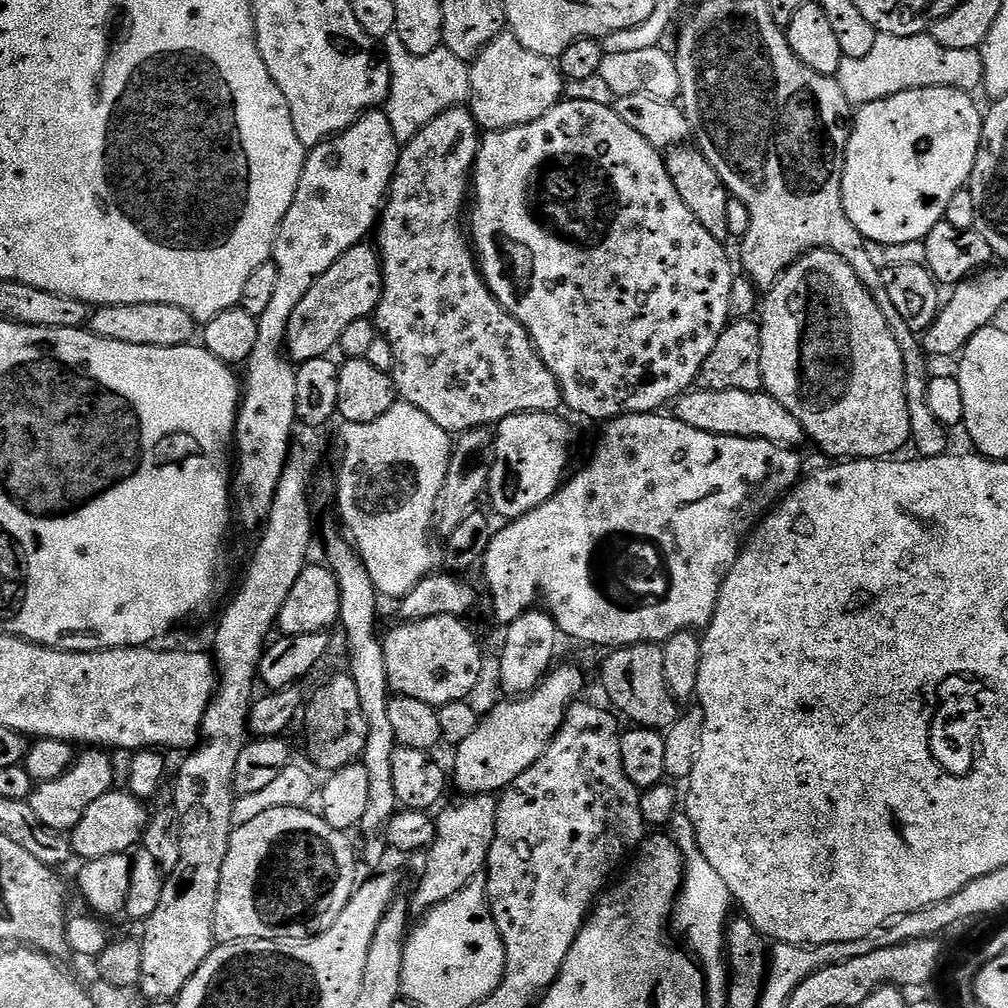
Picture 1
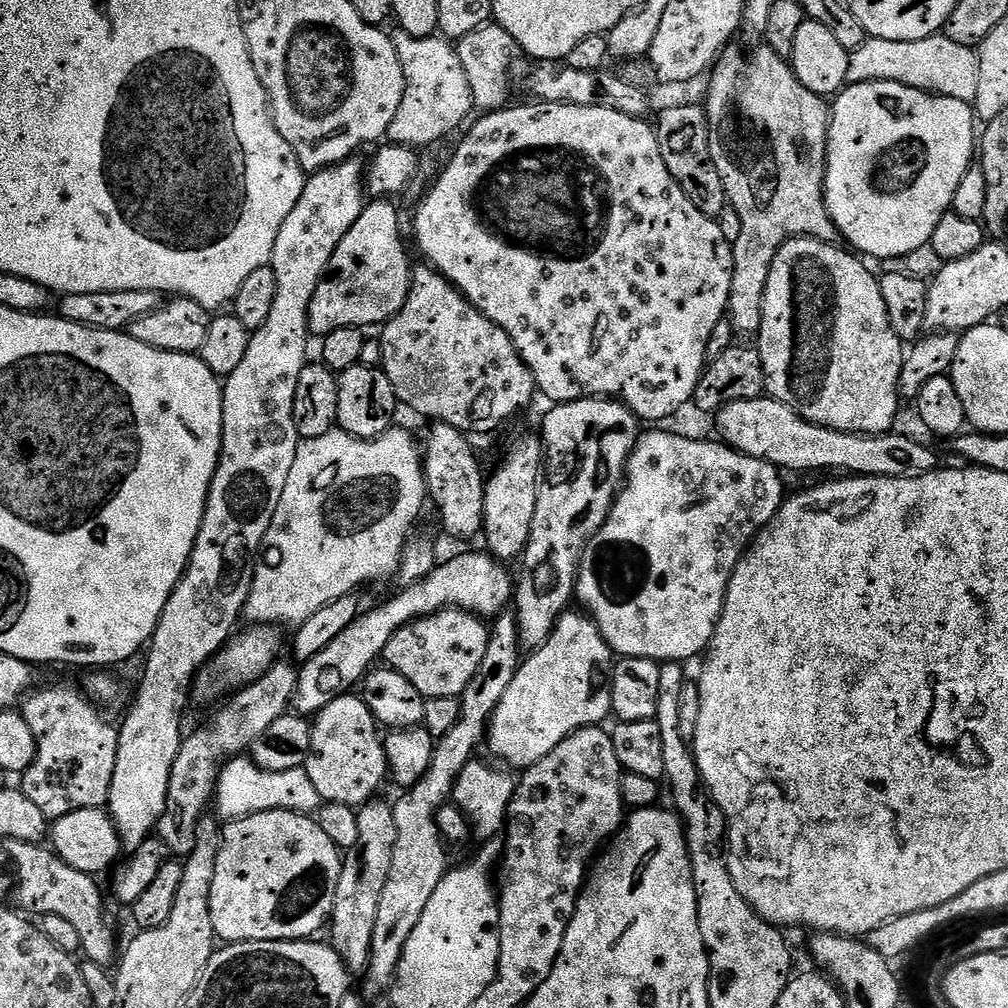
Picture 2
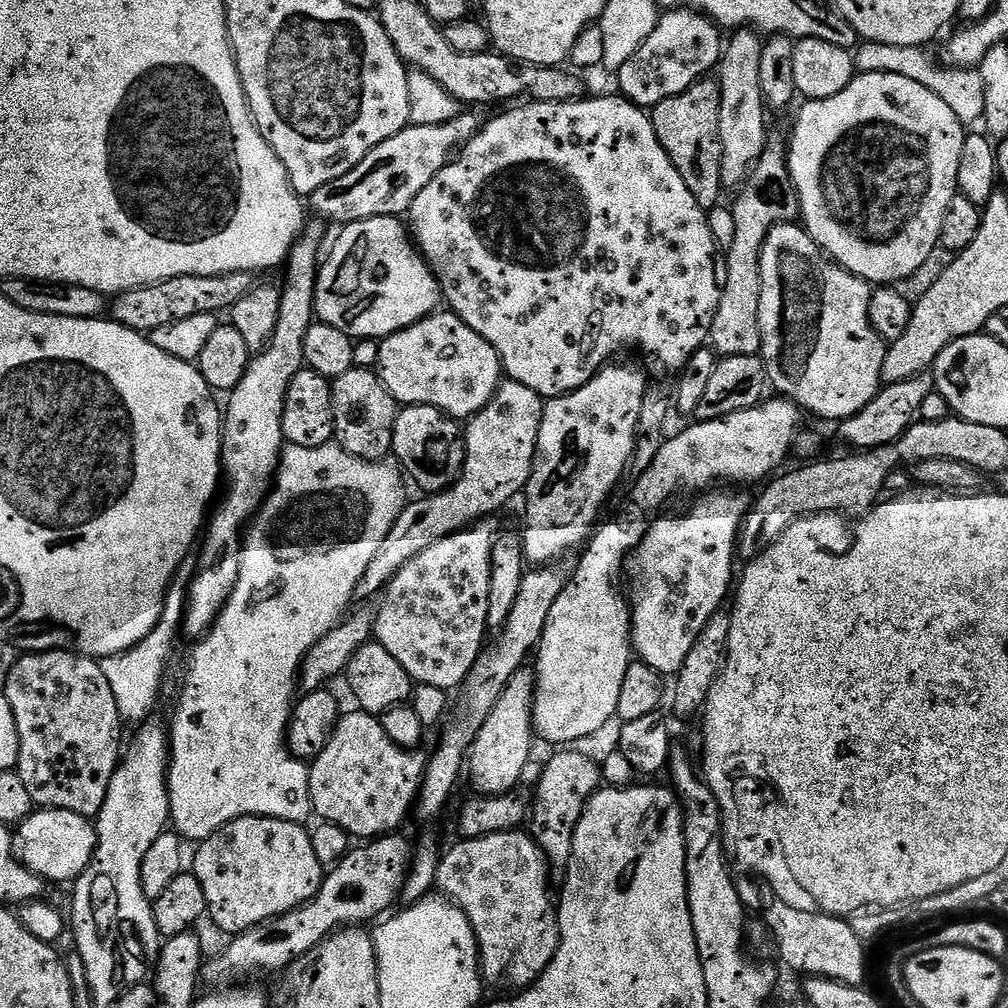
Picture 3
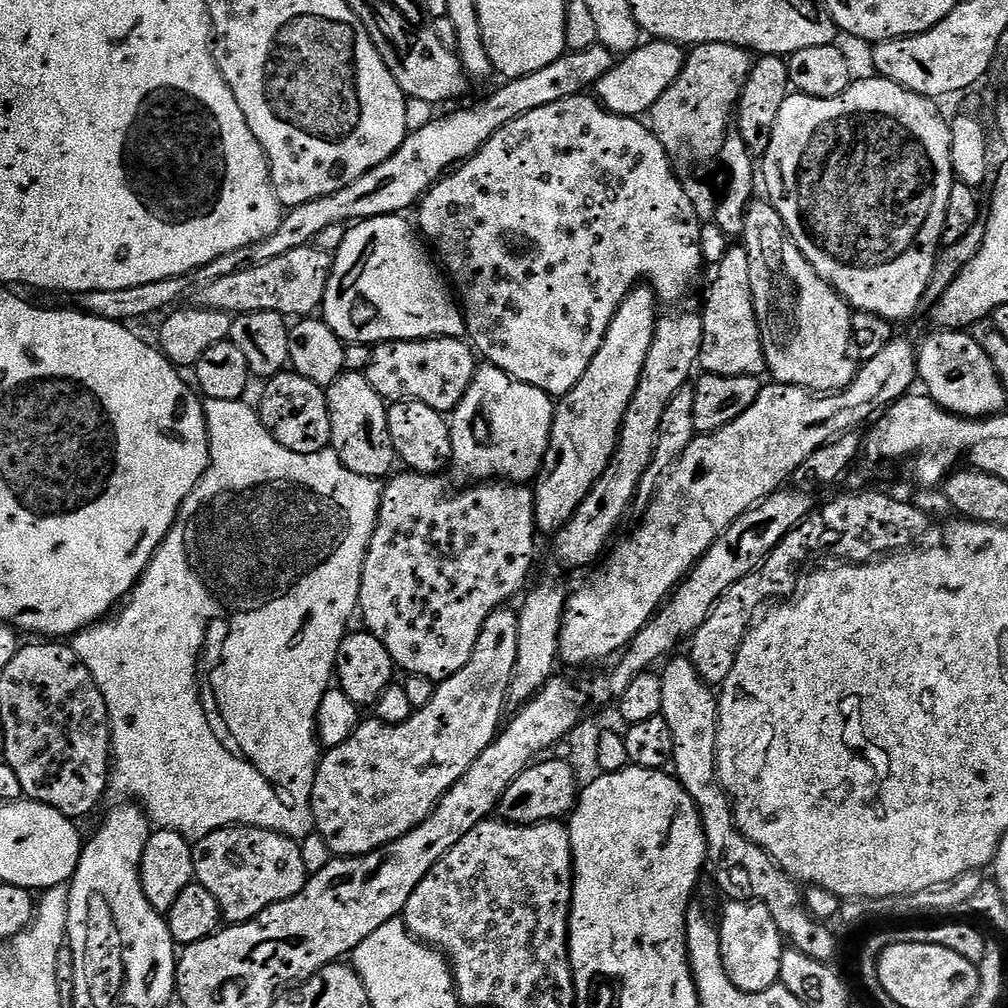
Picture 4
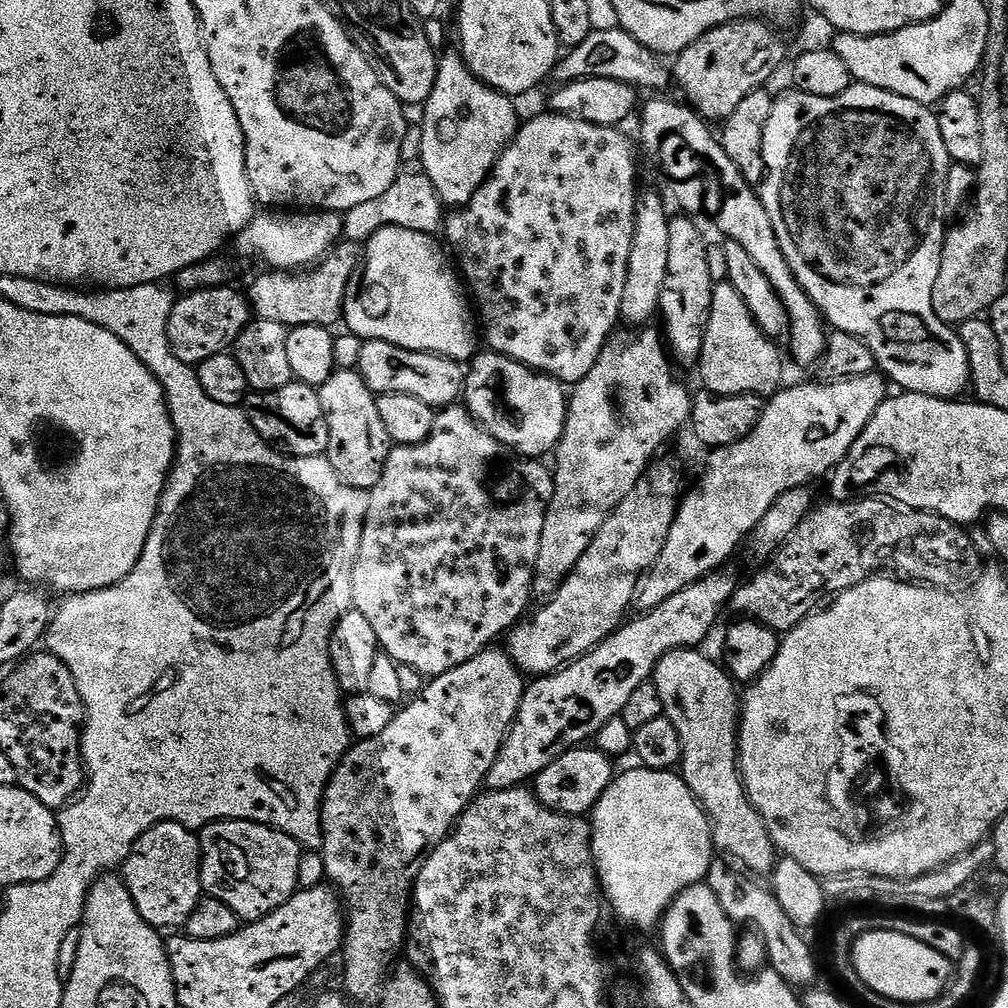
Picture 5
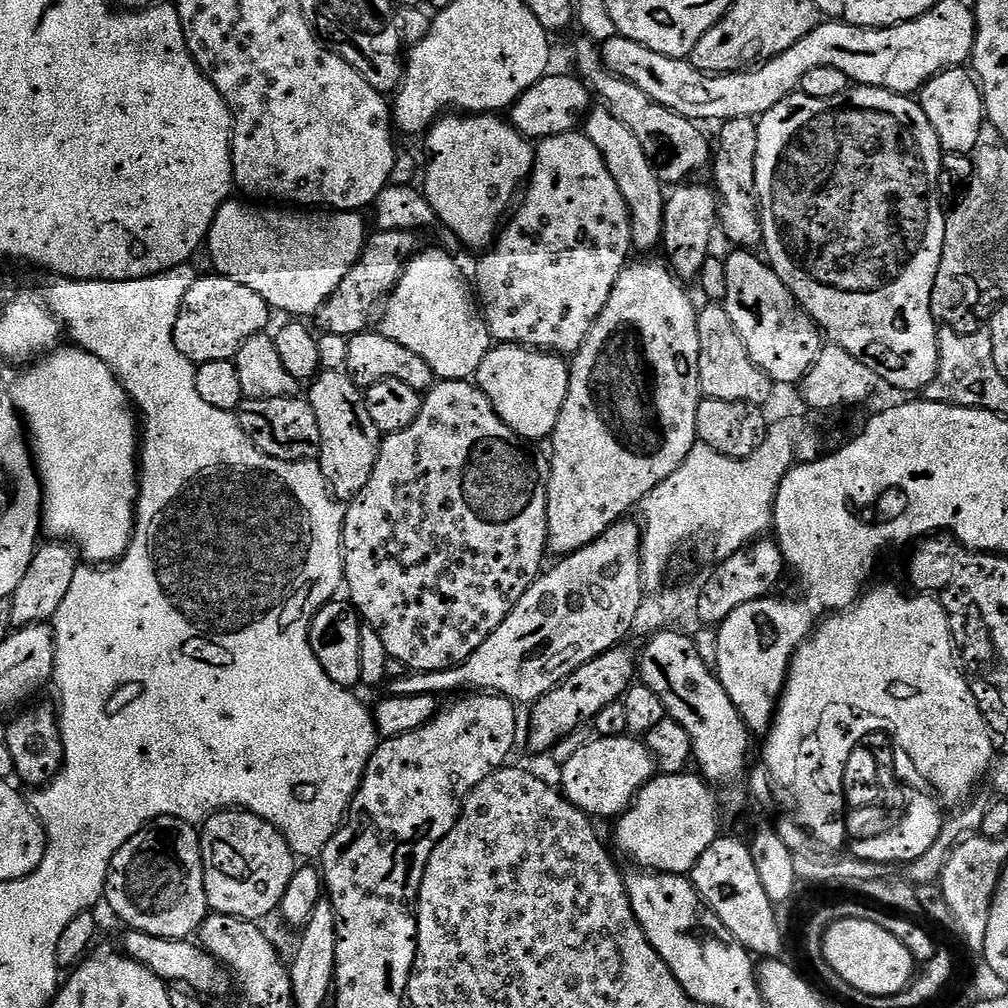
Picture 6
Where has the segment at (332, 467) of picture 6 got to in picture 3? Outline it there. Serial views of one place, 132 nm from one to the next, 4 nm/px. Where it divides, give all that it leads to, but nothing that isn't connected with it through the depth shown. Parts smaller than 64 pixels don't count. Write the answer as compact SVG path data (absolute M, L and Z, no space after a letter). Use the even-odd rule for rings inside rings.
M353 366L331 381L334 402L335 443L363 460L383 461L392 451L398 405L371 368Z

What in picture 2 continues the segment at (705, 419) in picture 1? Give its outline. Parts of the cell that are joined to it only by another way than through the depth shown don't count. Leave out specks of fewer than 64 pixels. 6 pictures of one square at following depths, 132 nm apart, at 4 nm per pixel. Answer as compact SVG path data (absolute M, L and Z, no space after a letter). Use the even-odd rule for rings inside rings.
M759 396L746 402L730 402L715 413L719 439L736 452L750 458L765 460L775 468L788 472L824 472L833 468L836 474L853 476L885 476L886 478L914 478L938 467L936 452L911 440L899 436L893 430L882 436L862 436L859 432L835 432L804 420L790 406Z

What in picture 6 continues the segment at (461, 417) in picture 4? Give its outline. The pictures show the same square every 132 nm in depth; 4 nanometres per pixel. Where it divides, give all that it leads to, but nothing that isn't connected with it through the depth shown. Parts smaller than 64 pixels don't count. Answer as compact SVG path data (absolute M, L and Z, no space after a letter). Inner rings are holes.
M519 344L492 347L482 358L474 377L476 387L490 398L498 418L510 426L523 440L547 441L558 426L558 414L568 393L569 361L563 355L525 348Z

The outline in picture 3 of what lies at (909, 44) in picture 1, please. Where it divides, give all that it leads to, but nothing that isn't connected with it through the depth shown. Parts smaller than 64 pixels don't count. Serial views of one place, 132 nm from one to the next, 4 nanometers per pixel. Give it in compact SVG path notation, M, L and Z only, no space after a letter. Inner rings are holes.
M864 42L855 49L857 73L866 74L902 74L902 78L910 78L914 82L922 82L926 90L934 90L954 114L966 126L983 121L986 110L986 86L982 86L982 74L976 68L950 68L947 64L936 60L924 48L907 48L906 46L886 46Z

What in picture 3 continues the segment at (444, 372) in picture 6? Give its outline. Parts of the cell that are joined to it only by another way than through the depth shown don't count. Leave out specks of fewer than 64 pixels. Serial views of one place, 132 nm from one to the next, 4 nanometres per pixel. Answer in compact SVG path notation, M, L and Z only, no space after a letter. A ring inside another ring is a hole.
M394 216L366 218L362 222L345 224L340 237L332 244L332 253L316 273L316 310L319 323L334 326L342 334L357 340L383 340L398 330L406 330L414 322L431 316L442 304L440 284L428 263L420 255L403 219Z

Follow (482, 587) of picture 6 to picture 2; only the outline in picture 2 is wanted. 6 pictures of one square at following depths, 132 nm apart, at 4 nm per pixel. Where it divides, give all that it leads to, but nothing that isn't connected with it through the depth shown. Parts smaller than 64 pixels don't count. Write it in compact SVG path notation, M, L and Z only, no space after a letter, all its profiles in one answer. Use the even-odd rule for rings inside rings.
M445 608L443 612L435 612L433 616L424 616L421 620L416 620L413 624L407 624L402 630L398 630L390 638L390 642L386 646L386 650L382 654L386 661L387 667L398 670L398 674L402 674L402 678L406 678L420 693L427 699L440 699L459 697L466 690L468 685L468 677L470 675L470 664L468 668L468 643L472 640L472 632L480 632L484 628L485 621L481 617L473 616L471 612L463 611L459 608Z

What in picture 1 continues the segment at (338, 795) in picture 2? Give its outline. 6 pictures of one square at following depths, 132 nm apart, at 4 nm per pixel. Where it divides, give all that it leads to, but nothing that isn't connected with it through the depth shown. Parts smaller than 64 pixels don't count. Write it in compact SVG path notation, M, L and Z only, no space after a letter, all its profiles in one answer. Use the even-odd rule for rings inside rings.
M351 675L336 676L329 684L324 684L312 697L307 697L302 708L302 720L304 716L304 740L308 743L308 756L324 771L331 774L339 768L345 768L347 764L355 764L364 755L366 746L366 718L362 714L362 702L358 702L358 689L355 688Z

